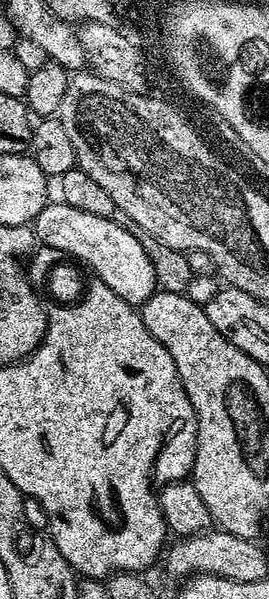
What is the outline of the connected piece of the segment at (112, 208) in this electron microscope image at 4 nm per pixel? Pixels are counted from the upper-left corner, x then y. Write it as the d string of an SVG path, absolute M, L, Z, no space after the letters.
M73 168L70 172L60 175L58 185L60 185L59 197L66 204L70 204L70 208L82 208L82 212L90 212L90 216L109 218L114 224L118 224L118 228L126 228L126 232L130 232L134 236L134 240L138 240L138 244L142 244L142 248L146 248L146 256L150 256L150 264L154 264L154 276L159 289L175 294L185 293L187 284L193 276L185 251L170 248L170 244L162 244L162 240L154 240L154 236L150 236L150 232L146 232L146 228L138 228L134 224L134 220L130 220L130 216L126 216L126 212L122 212L122 208L114 205L110 196L106 196L102 184L90 180L90 176L84 170Z

